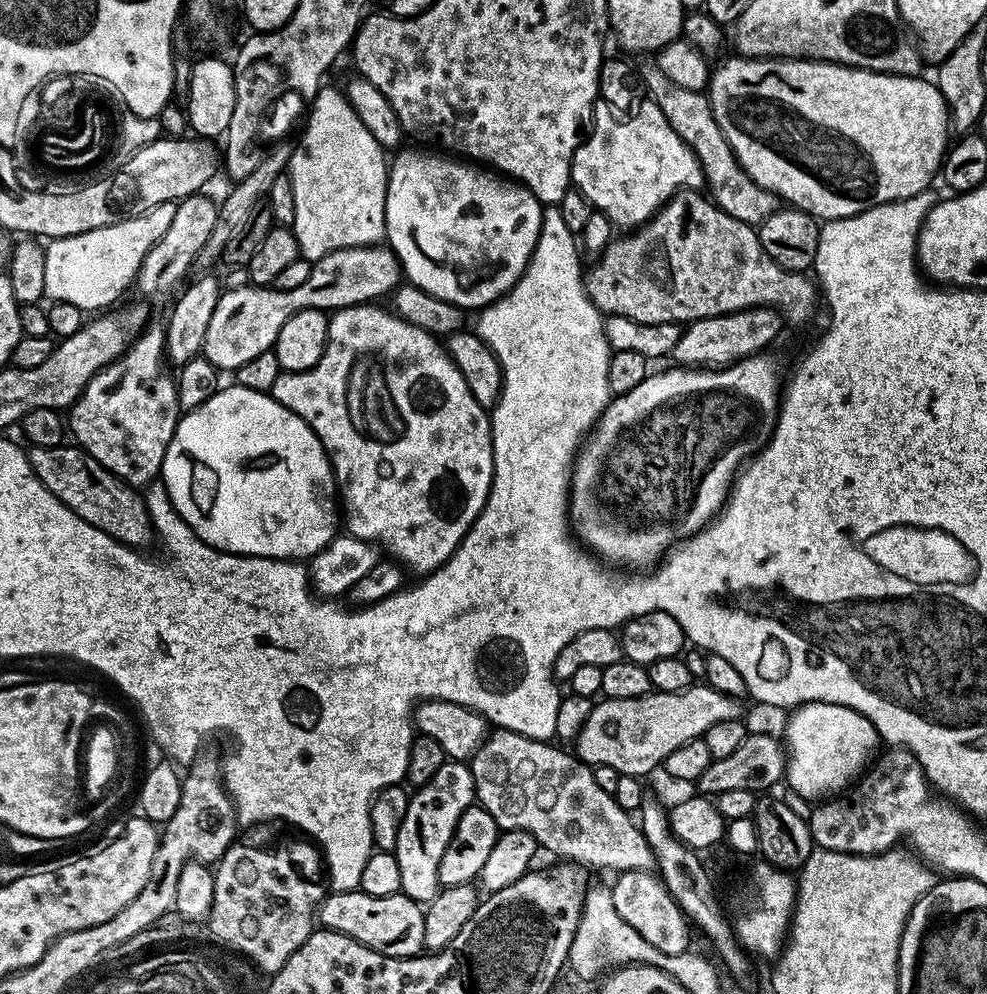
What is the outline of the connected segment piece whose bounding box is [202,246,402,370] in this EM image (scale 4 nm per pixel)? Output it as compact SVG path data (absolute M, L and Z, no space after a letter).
M369 246L367 248L339 248L326 254L312 264L310 278L302 282L302 286L293 288L277 288L275 286L247 286L242 289L221 291L218 306L214 306L214 315L210 317L210 326L206 330L206 342L202 355L218 370L235 370L241 368L250 358L258 358L258 354L275 349L278 330L286 326L286 318L298 314L302 310L318 308L335 310L352 308L356 304L370 304L379 301L379 296L387 297L396 291L402 280L402 269L399 260L387 246Z

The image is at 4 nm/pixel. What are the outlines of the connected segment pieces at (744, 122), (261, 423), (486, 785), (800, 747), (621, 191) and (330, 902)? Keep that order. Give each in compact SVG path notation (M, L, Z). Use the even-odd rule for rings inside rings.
M732 54L732 57L711 73L706 89L710 102L710 110L714 114L714 122L722 130L730 150L736 155L737 162L766 190L770 190L781 201L791 207L800 208L815 216L817 221L827 222L853 216L873 208L876 204L889 204L902 198L910 198L919 192L929 191L932 179L937 179L941 171L944 154L950 147L950 117L948 107L939 88L931 79L923 80L923 75L893 76L891 72L874 72L871 68L854 68L846 64L837 64L827 60L811 58L749 58L743 54Z
M239 386L231 387L221 387L209 400L202 402L202 406L198 406L193 412L184 412L181 415L170 446L166 450L166 458L160 467L164 488L170 494L172 505L178 510L178 514L213 548L219 548L222 552L235 552L238 556L265 556L275 560L307 561L318 555L336 537L339 529L336 527L341 527L342 524L342 516L338 511L336 475L332 473L332 463L328 461L322 442L302 417L279 404L269 393L246 390Z
M493 731L470 761L479 807L486 809L490 818L494 818L497 829L526 830L543 851L545 848L561 856L561 861L585 869L605 868L611 874L652 872L656 867L654 850L650 850L650 842L646 842L639 823L618 806L613 793L598 786L596 773L589 765L571 751L563 752L555 746L560 747L546 740L526 738L517 732Z
M826 702L802 704L789 716L792 717L782 735L786 745L786 784L813 802L823 802L851 788L873 763L882 744L876 727L846 706Z
M651 102L635 105L634 111L625 120L616 120L617 113L607 106L595 109L592 127L586 139L580 143L572 155L572 184L575 191L592 204L593 209L602 214L620 230L635 230L651 220L652 215L663 206L674 193L685 188L696 190L704 184L704 172L696 155L674 134L674 126L666 122L666 114Z
M359 890L333 891L325 895L318 909L320 928L329 928L335 932L346 934L362 946L370 946L370 950L378 950L378 954L387 956L419 956L425 951L423 932L424 908L415 900L395 892L386 898L374 898Z

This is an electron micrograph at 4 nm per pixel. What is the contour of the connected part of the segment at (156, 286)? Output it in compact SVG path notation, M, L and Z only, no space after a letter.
M208 194L187 196L176 204L170 227L148 251L136 276L135 287L140 288L141 294L145 296L141 297L145 301L153 302L152 300L158 299L159 296L172 291L175 293L181 287L182 281L189 275L187 272L193 271L196 256L202 250L202 246L206 246L206 238L210 238L210 230L214 230L217 207L217 201L215 199L212 201Z

